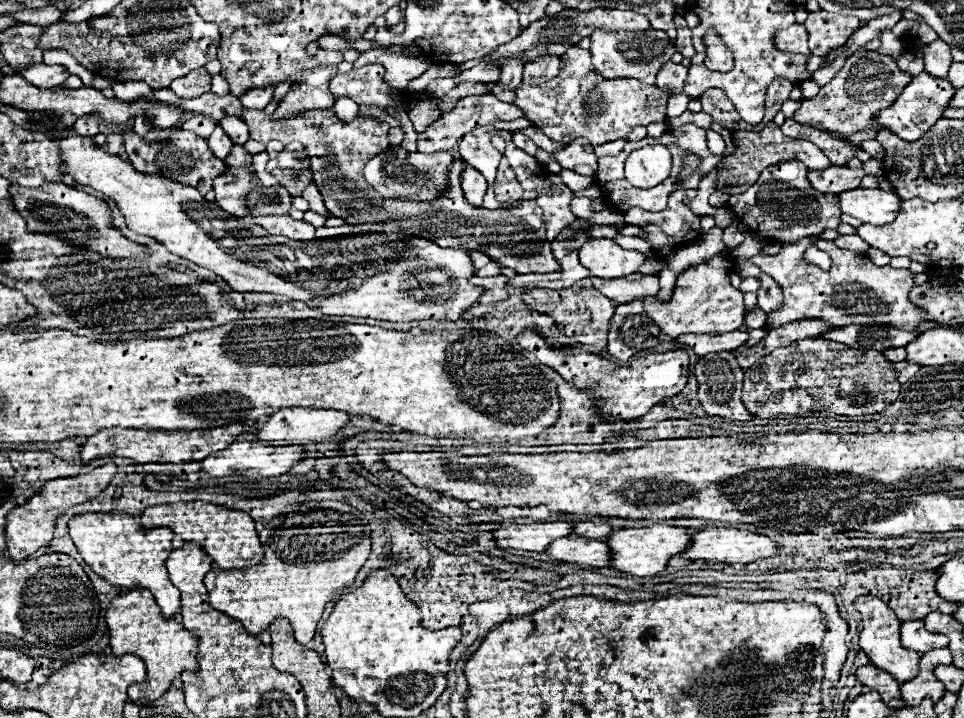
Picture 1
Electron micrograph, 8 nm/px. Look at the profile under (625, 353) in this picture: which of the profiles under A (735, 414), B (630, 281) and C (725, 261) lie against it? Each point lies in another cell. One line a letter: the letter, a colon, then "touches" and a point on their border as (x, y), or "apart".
A: apart
B: touches (629, 301)
C: touches (651, 318)

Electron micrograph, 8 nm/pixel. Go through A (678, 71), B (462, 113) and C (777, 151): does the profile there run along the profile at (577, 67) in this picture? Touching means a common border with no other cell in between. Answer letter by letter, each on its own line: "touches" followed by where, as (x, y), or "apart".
A: touches (661, 89)
B: touches (520, 109)
C: apart

